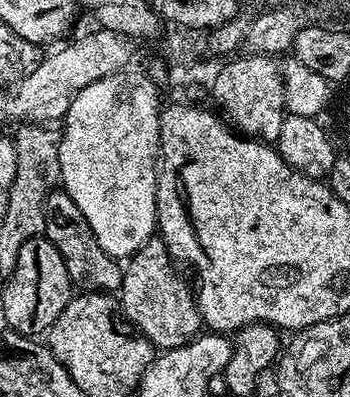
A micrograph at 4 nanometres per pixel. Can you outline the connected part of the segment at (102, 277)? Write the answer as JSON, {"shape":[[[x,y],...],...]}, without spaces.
{"shape":[[[64,188],[54,190],[47,200],[43,234],[51,240],[51,244],[55,244],[55,248],[59,248],[59,256],[63,256],[63,264],[67,264],[69,278],[78,291],[103,294],[120,291],[122,263],[107,252],[103,252],[103,248],[99,248],[99,240],[95,240],[95,232],[91,232],[87,216],[79,212],[79,204],[71,200],[71,196]]]}

